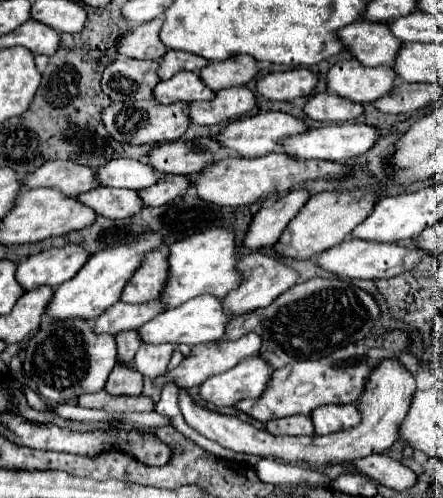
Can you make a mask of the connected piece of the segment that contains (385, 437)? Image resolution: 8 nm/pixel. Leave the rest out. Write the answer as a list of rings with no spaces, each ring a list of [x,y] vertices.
[[[398,360],[378,362],[376,370],[366,380],[364,392],[356,400],[358,412],[362,414],[358,426],[352,426],[348,430],[340,430],[334,434],[326,434],[326,436],[272,436],[270,432],[258,430],[252,424],[238,420],[236,416],[224,416],[224,414],[218,414],[218,412],[212,412],[212,410],[206,410],[194,404],[194,400],[186,394],[186,390],[180,390],[178,400],[180,400],[180,410],[186,422],[192,428],[196,428],[200,434],[218,442],[224,448],[230,448],[242,454],[262,456],[262,458],[272,456],[272,458],[292,462],[292,464],[306,462],[316,468],[326,468],[334,464],[348,464],[352,460],[358,460],[370,454],[382,454],[384,450],[388,450],[398,438],[398,426],[408,412],[414,390],[416,390],[416,380],[412,372],[404,368]]]

